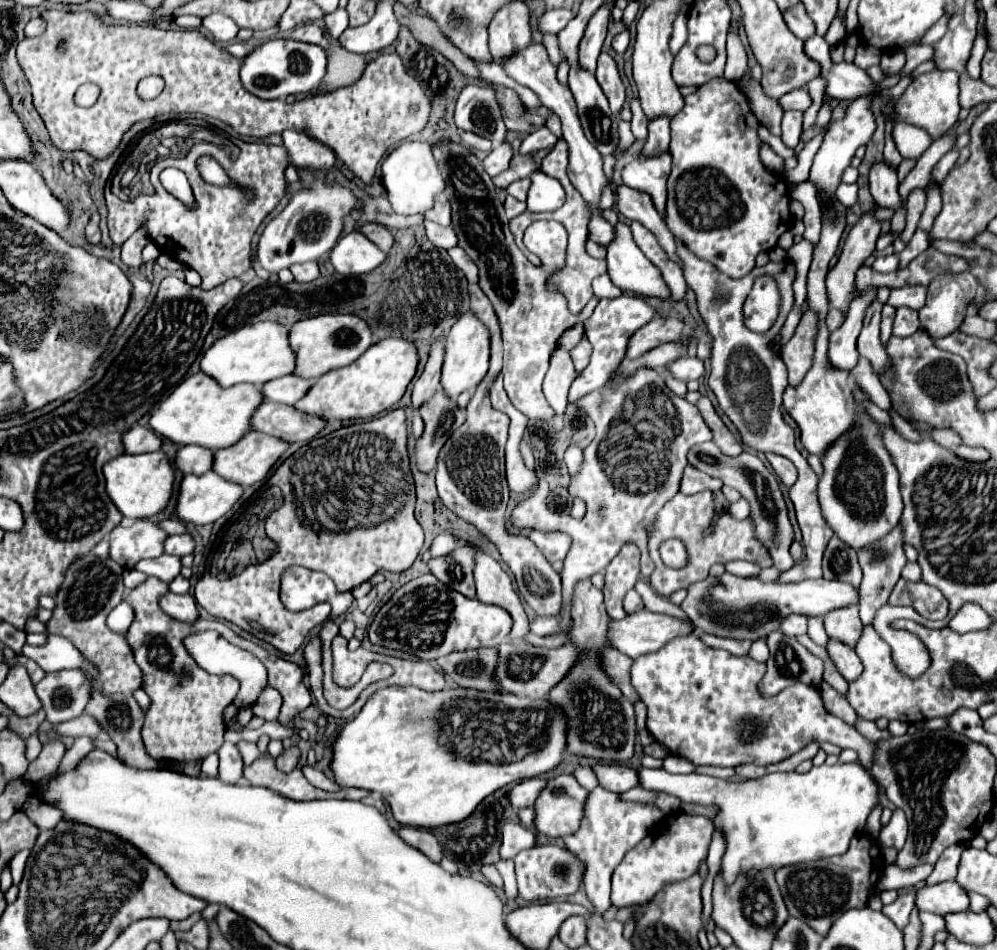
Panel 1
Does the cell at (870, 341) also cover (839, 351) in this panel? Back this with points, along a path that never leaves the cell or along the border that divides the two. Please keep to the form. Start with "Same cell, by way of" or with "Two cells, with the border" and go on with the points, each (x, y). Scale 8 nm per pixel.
Two cells, with the border (859, 356), (859, 351), (857, 350), (857, 340), (862, 328), (862, 321), (866, 309), (870, 306), (870, 303), (876, 300)

